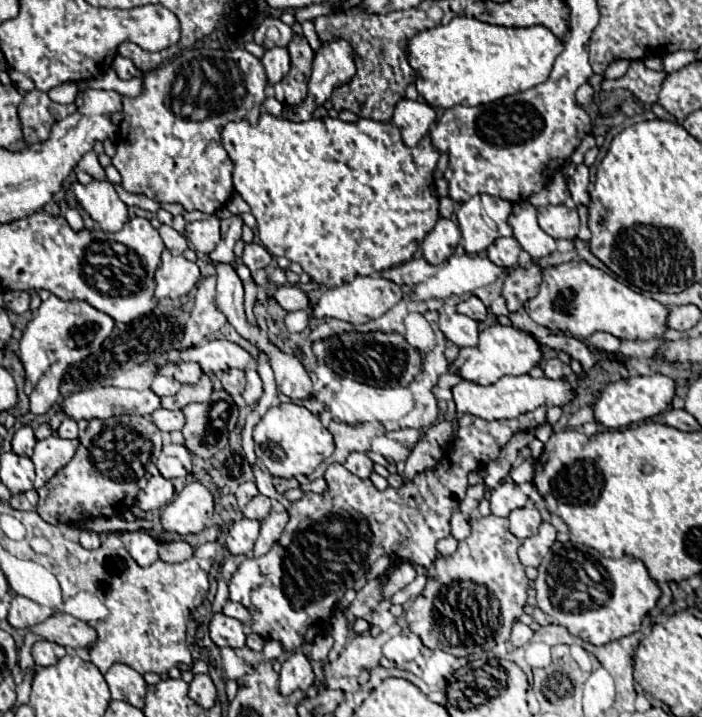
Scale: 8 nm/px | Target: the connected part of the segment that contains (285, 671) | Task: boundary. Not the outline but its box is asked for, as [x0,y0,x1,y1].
[279,652,315,694]

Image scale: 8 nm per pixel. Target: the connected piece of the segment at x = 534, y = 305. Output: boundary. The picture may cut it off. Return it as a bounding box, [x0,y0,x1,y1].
[525,260,669,340]

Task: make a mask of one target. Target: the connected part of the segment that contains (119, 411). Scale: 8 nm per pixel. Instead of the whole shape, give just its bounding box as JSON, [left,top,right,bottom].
[59,386,159,422]

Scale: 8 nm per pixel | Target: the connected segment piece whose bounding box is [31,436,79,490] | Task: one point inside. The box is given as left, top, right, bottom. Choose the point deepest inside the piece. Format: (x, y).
(53, 453)

